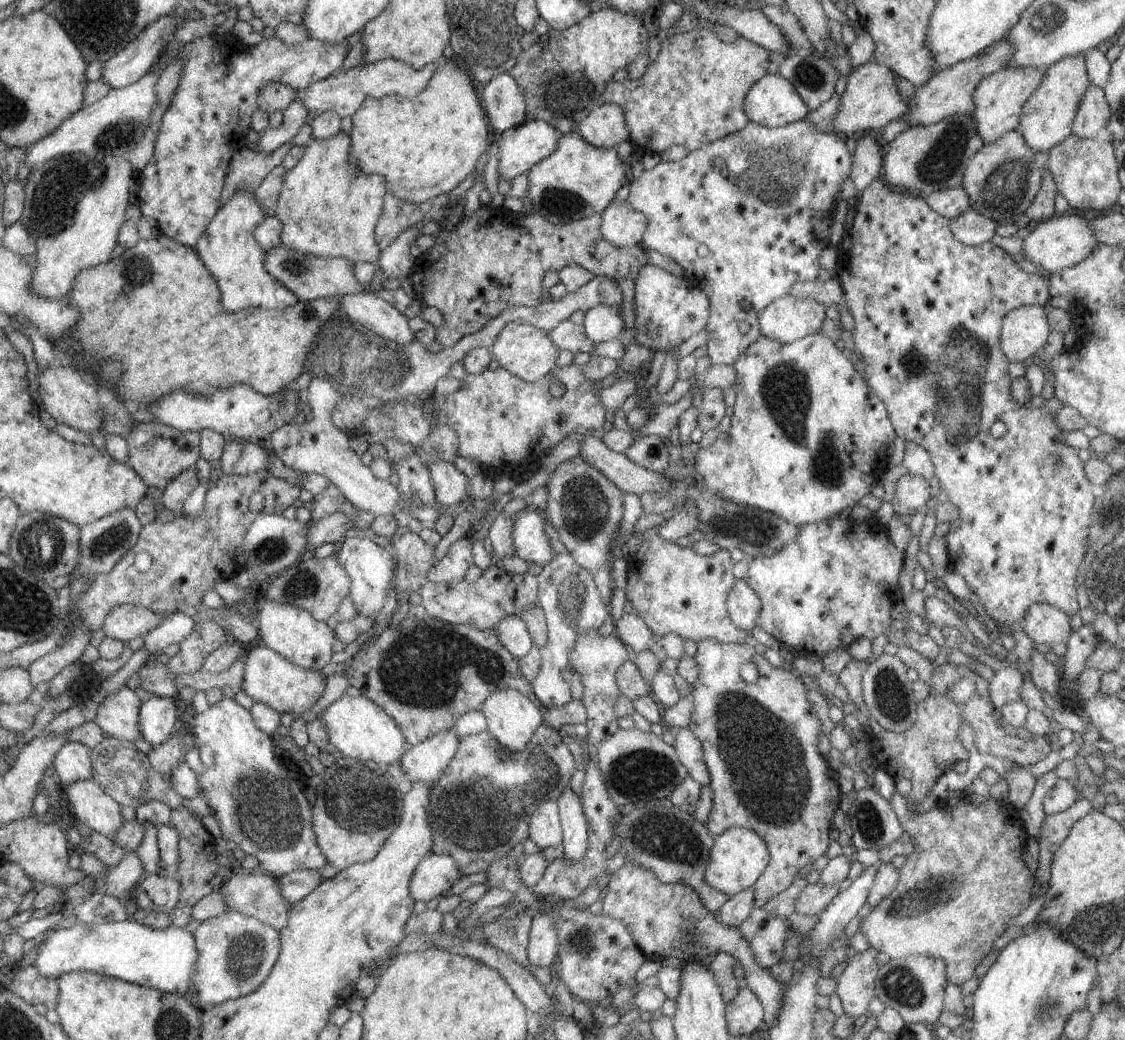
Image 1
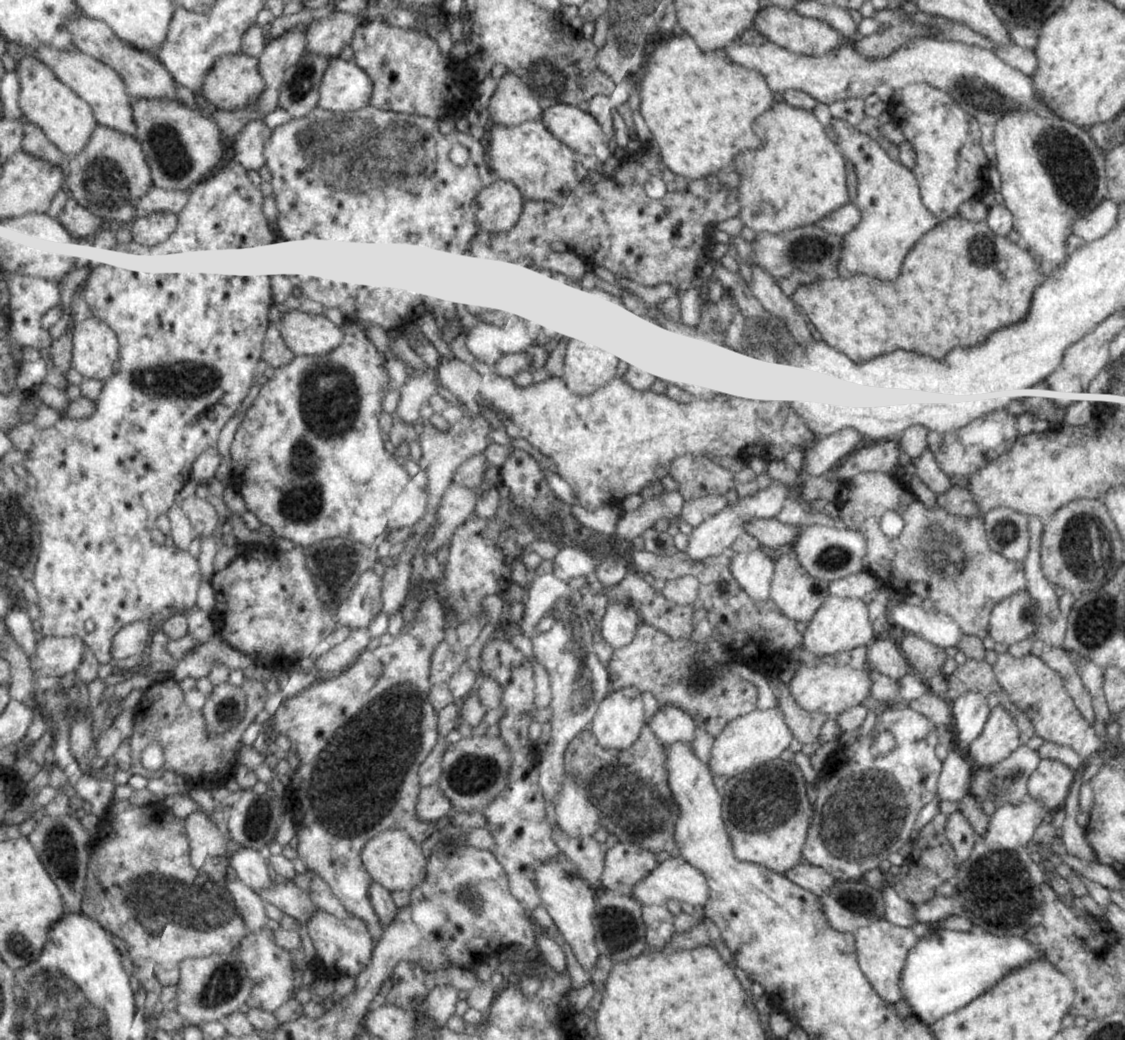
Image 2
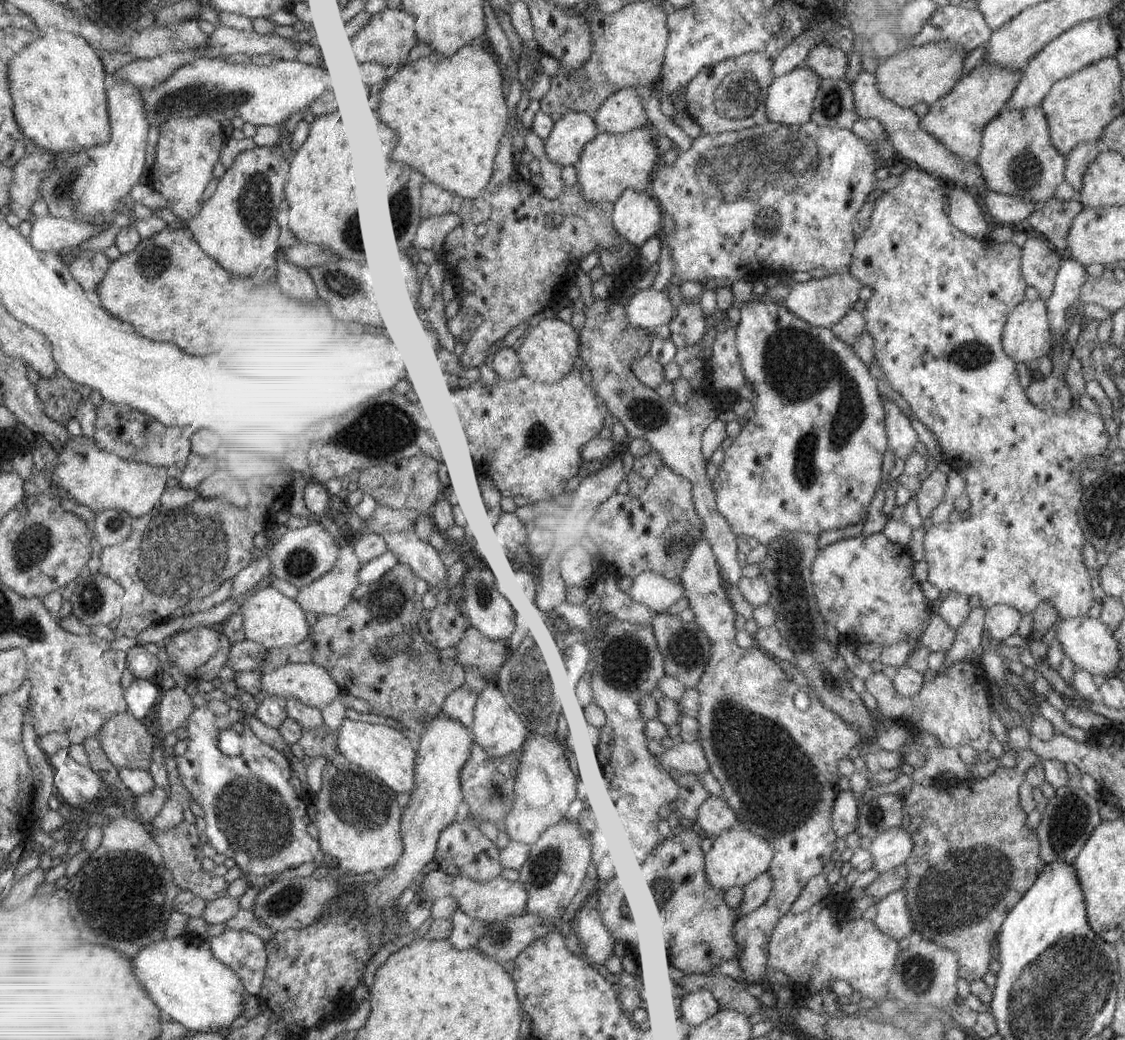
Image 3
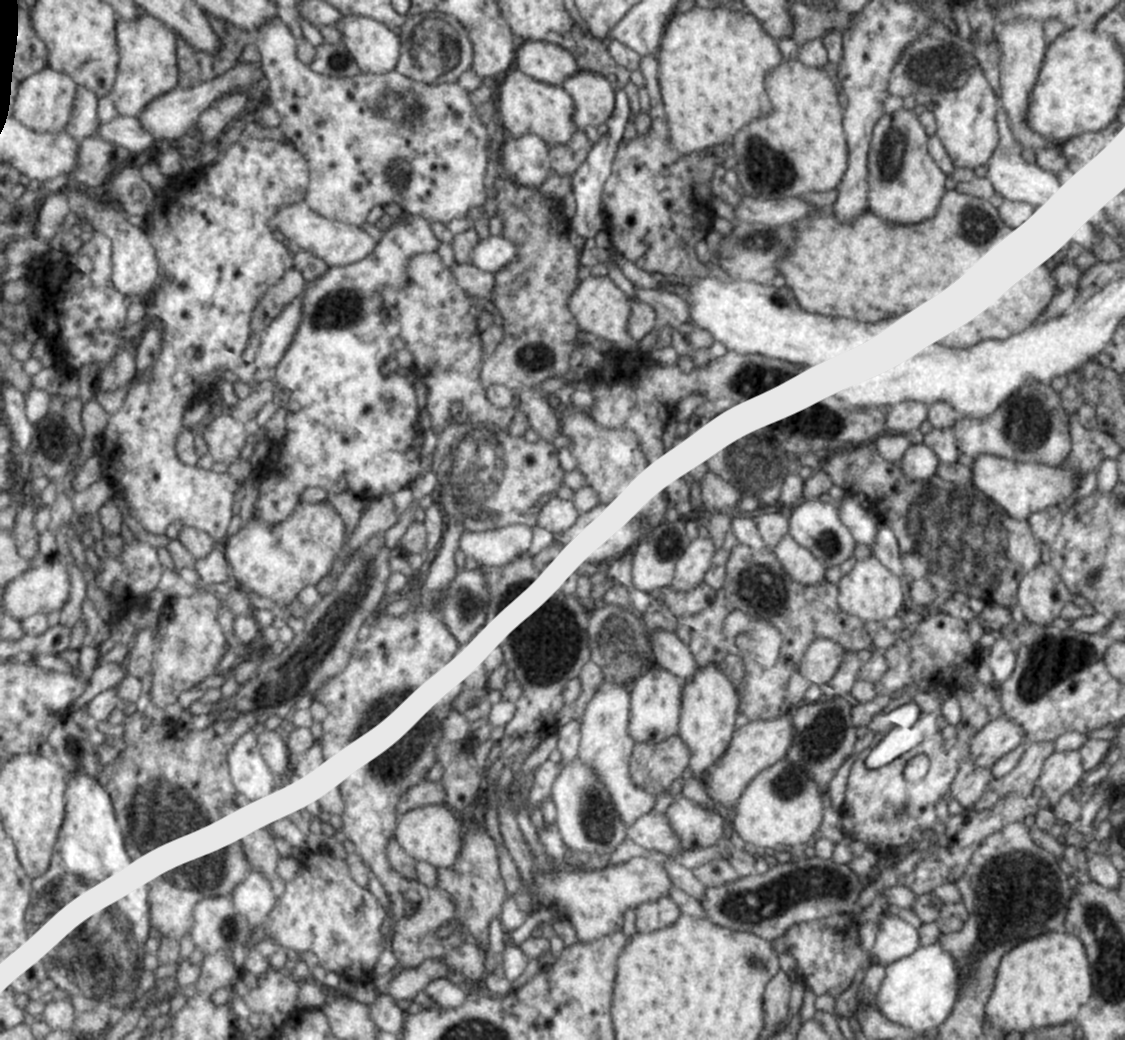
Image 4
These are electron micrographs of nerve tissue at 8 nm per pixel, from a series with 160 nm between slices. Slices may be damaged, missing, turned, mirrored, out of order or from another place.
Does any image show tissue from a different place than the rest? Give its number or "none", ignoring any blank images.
none

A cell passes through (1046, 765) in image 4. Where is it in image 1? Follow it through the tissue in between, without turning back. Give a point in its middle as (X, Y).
(73, 762)

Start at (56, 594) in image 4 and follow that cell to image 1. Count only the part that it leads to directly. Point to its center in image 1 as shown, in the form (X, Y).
(1042, 623)

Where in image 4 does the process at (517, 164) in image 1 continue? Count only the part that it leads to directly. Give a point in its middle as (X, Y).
(595, 99)

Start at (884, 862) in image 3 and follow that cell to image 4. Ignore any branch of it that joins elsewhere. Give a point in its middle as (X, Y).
(254, 779)

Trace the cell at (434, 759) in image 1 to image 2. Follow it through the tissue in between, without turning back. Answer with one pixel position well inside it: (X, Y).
(670, 725)

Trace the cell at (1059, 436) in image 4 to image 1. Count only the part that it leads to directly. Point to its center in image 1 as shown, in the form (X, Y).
(157, 453)

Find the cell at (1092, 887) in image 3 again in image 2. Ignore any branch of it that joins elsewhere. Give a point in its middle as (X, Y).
(25, 904)

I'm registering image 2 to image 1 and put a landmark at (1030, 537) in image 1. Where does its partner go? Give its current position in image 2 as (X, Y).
(87, 560)

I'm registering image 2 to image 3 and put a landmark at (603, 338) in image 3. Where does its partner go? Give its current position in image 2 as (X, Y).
(529, 350)

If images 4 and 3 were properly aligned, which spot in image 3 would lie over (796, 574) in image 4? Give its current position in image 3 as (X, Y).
(345, 596)

